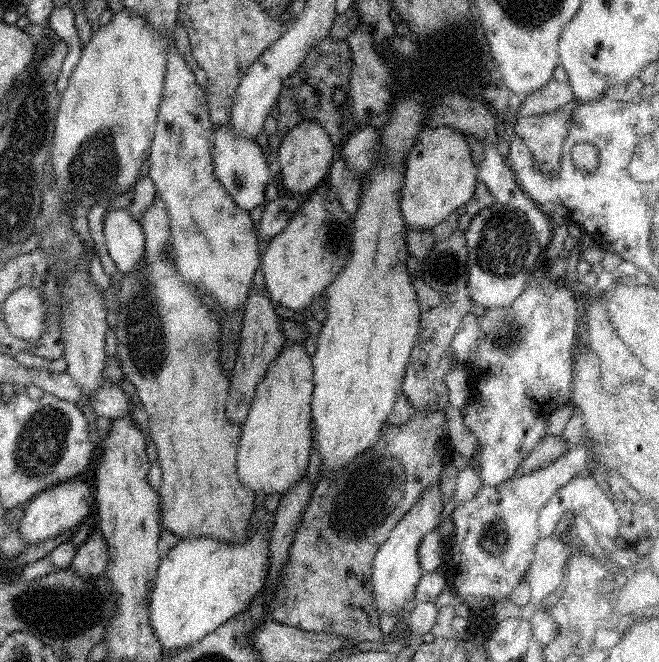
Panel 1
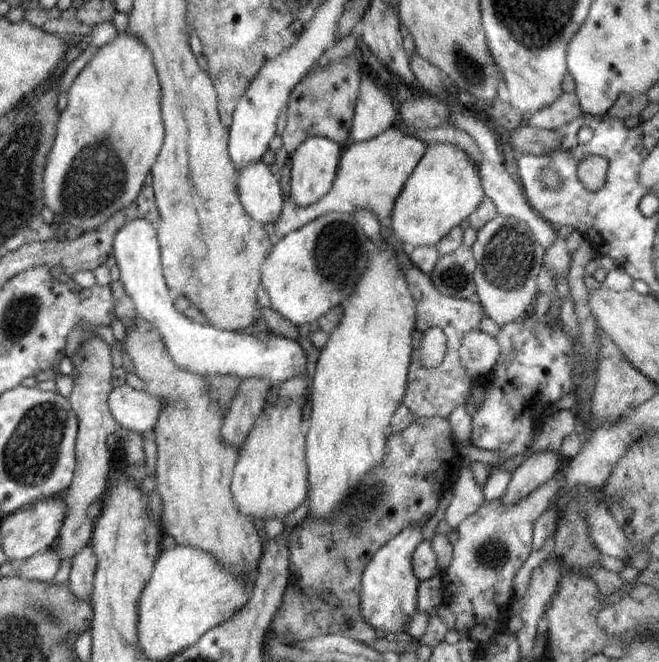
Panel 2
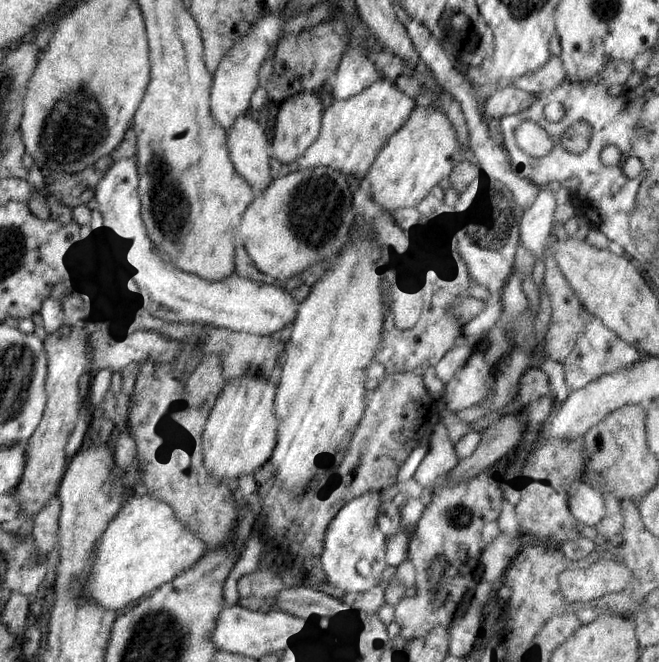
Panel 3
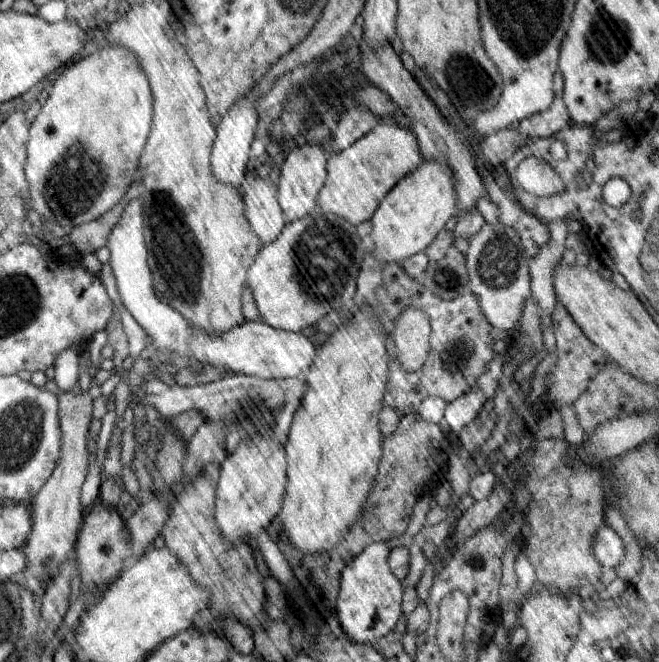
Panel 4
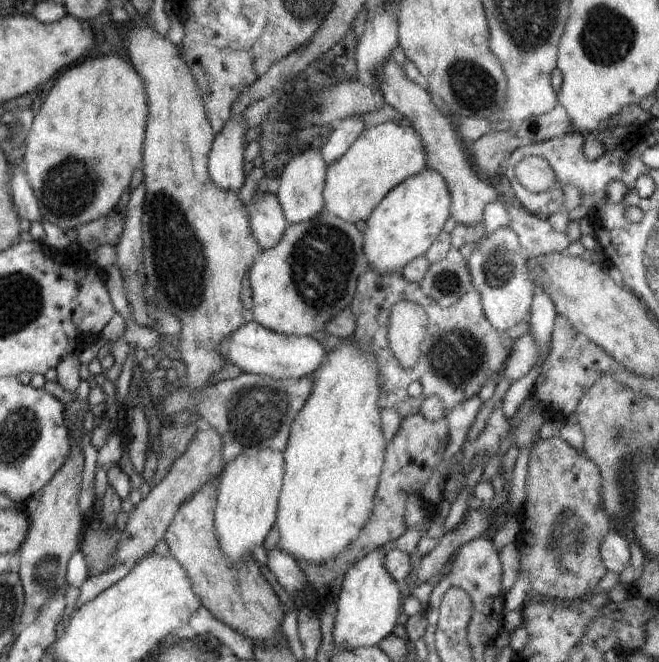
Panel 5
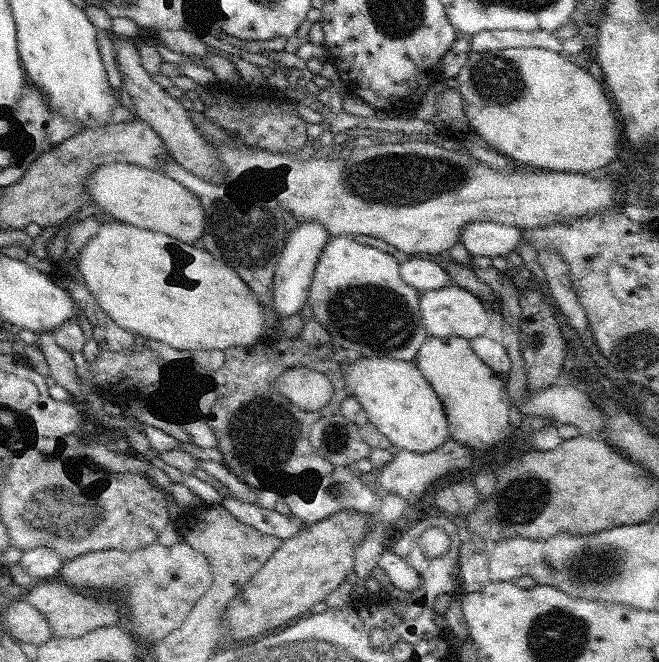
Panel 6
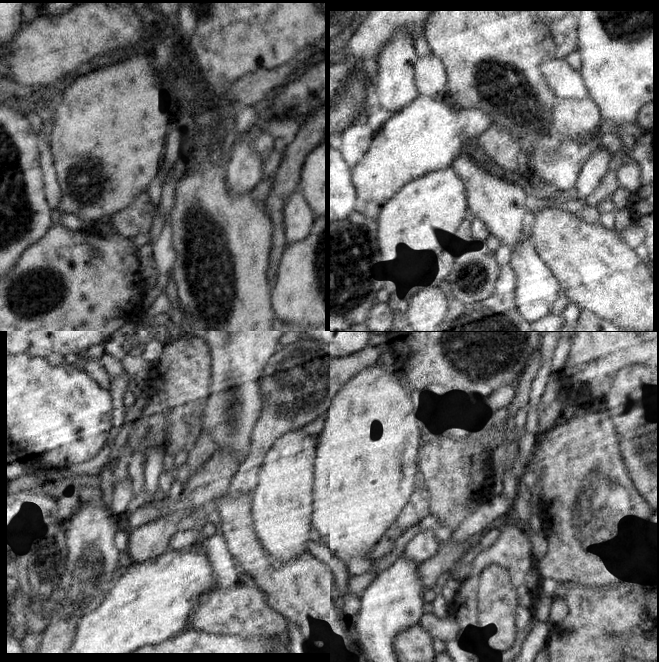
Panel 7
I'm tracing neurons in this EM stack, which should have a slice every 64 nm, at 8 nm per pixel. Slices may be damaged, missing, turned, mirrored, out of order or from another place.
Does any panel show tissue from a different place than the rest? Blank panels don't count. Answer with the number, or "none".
none

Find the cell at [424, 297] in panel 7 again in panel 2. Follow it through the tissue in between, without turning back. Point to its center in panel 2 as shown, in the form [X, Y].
[432, 344]

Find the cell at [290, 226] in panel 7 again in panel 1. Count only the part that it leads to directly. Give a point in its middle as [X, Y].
[243, 166]

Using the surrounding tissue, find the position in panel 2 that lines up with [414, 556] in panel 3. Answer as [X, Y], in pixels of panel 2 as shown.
[449, 600]

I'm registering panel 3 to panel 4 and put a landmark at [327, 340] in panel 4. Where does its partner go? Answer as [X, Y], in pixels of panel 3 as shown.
[318, 296]

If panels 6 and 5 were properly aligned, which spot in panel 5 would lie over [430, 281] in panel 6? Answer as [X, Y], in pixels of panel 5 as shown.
[275, 221]

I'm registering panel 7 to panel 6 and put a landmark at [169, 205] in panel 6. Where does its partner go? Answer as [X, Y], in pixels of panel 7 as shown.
[288, 462]

